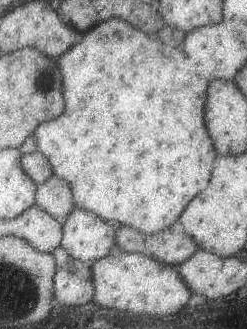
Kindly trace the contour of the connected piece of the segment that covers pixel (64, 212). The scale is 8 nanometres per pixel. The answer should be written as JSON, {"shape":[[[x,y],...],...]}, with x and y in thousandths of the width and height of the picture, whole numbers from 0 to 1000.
{"shape":[[[231,532],[154,562],[146,623],[251,675],[316,629],[287,559]]]}

